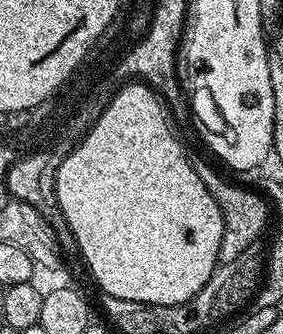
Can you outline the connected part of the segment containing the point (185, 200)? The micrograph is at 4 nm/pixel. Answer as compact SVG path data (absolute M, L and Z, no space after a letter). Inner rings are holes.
M128 84L124 87L126 94L118 95L108 101L100 116L97 128L93 128L82 139L81 142L59 163L57 172L57 200L65 220L75 237L75 245L78 253L83 253L83 258L87 261L87 266L91 269L91 274L95 277L95 282L100 286L100 291L109 296L117 296L121 300L137 300L145 304L161 304L162 306L180 306L187 302L201 288L205 288L207 281L211 279L212 274L216 273L220 263L219 249L221 248L221 236L223 235L223 217L221 208L217 200L205 188L201 176L197 176L192 159L187 159L187 154L183 151L181 143L175 139L175 134L171 131L168 111L161 101L159 94L147 84Z

